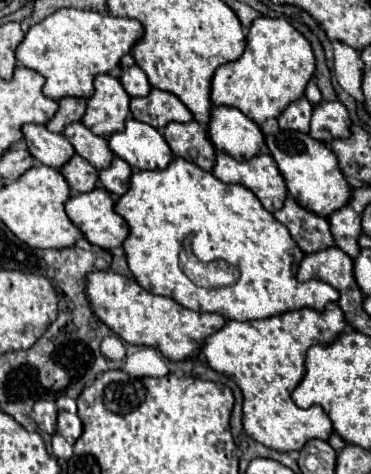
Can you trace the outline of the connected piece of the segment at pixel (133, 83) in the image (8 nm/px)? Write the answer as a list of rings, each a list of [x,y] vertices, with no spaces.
[[[139,66],[123,68],[123,74],[119,80],[129,96],[147,96],[147,92],[151,92],[151,84]]]

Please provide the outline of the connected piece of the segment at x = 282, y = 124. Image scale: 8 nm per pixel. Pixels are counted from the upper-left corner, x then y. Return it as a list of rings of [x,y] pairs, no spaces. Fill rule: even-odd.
[[[299,98],[297,102],[289,104],[285,112],[279,116],[279,128],[281,130],[295,130],[295,132],[309,132],[311,122],[311,104],[307,98]]]

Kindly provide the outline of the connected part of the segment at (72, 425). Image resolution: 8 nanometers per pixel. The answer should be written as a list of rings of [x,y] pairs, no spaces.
[[[59,412],[59,422],[57,422],[57,434],[61,434],[69,444],[75,444],[77,438],[81,436],[81,420],[77,414]]]

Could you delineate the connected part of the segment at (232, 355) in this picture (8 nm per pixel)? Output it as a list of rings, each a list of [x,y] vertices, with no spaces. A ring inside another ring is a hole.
[[[327,304],[325,312],[303,308],[263,320],[229,320],[205,340],[203,354],[207,356],[209,366],[231,376],[243,392],[243,428],[253,440],[279,452],[291,452],[301,450],[311,438],[329,438],[333,424],[323,408],[299,408],[291,400],[291,392],[305,376],[307,350],[315,344],[333,344],[343,328],[343,310],[337,304]]]

